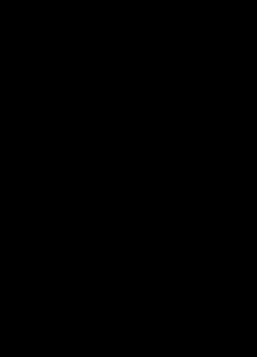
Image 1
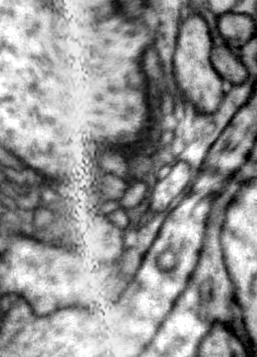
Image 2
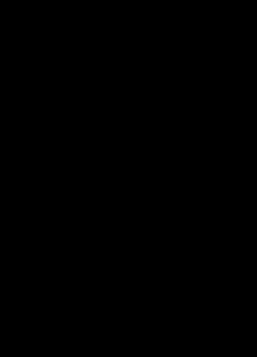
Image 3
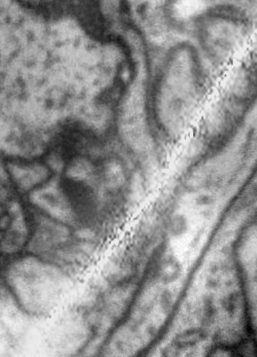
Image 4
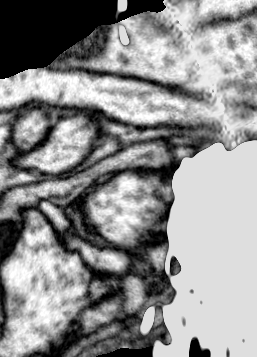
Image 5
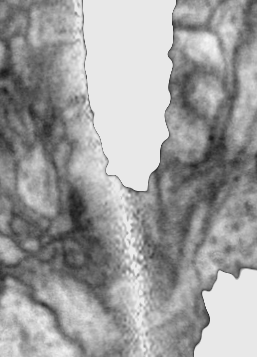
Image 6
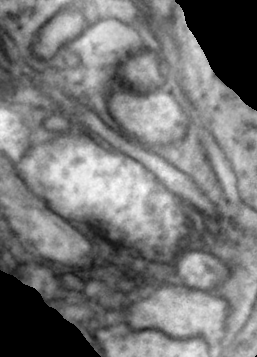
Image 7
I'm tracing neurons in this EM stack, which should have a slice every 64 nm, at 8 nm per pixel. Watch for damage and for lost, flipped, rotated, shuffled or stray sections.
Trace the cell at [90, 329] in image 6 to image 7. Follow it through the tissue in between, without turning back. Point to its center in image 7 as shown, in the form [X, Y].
[180, 312]

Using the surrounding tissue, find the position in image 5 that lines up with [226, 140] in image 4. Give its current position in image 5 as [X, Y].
[76, 111]

